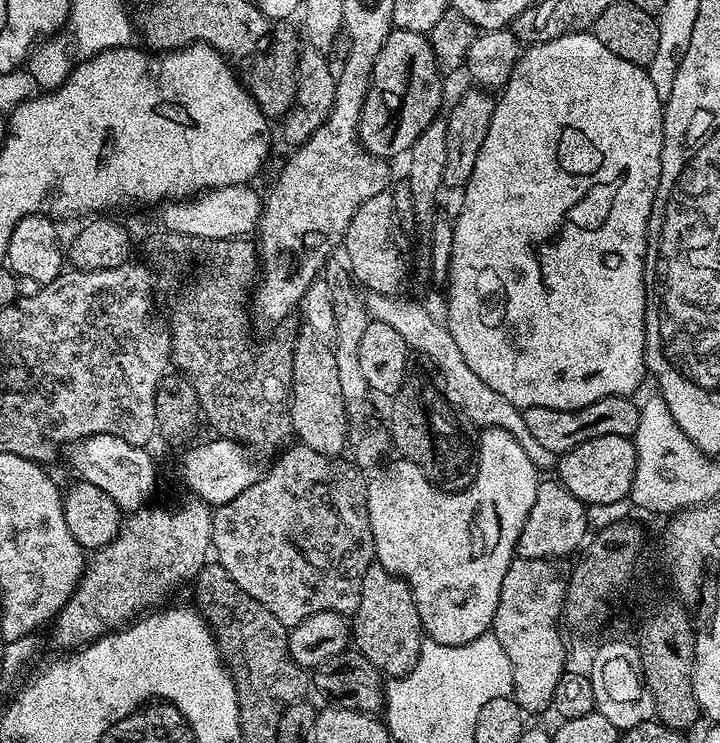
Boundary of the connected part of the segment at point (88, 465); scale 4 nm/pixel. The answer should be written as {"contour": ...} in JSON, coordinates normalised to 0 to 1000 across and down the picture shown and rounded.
{"contour":[[[131,584],[99,599],[97,630],[110,645],[125,649],[125,654],[136,654],[136,659],[143,659],[146,665],[153,665],[153,670],[158,670],[167,685],[188,686],[201,682],[210,674],[206,672],[217,657],[217,624],[206,607],[204,602],[158,590],[156,584]]]}

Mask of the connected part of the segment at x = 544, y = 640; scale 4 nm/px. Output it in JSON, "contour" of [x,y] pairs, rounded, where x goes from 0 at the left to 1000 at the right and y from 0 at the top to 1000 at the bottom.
{"contour":[[[713,752],[711,760],[703,767],[703,778],[697,778],[697,799],[692,799],[692,821],[683,833],[682,855],[692,859],[697,875],[703,875],[703,886],[708,886],[711,892],[710,938],[729,961],[760,960],[765,954],[775,913],[781,913],[786,903],[783,892],[789,888],[789,878],[783,873],[782,859],[778,857],[778,838],[789,793],[789,775],[778,762],[769,754]]]}

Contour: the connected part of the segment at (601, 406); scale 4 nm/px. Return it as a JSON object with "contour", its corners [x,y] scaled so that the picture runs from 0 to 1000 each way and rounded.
{"contour":[[[849,533],[803,552],[769,552],[758,546],[742,546],[726,550],[726,559],[732,577],[753,600],[769,610],[782,611],[808,595],[819,595],[819,590],[836,590],[836,584],[882,588],[889,552],[885,540],[881,540],[882,537],[869,533]]]}

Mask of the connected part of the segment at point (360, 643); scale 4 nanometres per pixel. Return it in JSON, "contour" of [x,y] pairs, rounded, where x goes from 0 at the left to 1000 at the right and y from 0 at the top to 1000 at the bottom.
{"contour":[[[519,756],[503,778],[503,810],[486,830],[486,856],[493,876],[501,878],[535,911],[569,907],[583,884],[590,855],[583,844],[581,816],[569,789],[557,775]]]}

